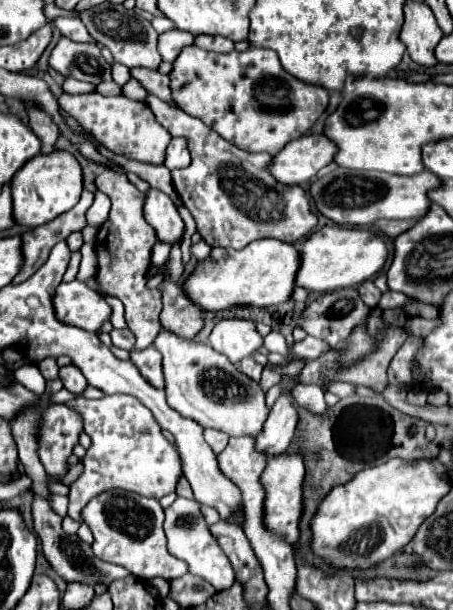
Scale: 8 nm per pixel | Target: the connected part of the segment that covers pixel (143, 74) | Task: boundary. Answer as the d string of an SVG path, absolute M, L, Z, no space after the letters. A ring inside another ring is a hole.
M138 67L138 69L132 69L130 71L134 79L138 79L144 89L156 97L160 97L162 101L168 101L174 105L172 101L172 89L168 89L168 75L162 75L158 71L152 71L152 69L144 69L144 67Z

